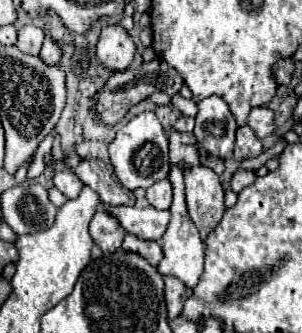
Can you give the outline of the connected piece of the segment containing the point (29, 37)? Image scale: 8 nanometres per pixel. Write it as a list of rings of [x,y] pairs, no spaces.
[[[25,25],[25,27],[19,29],[17,47],[19,47],[23,53],[37,55],[37,53],[41,51],[43,39],[45,39],[45,33],[43,33],[39,27],[35,27],[35,25]]]

